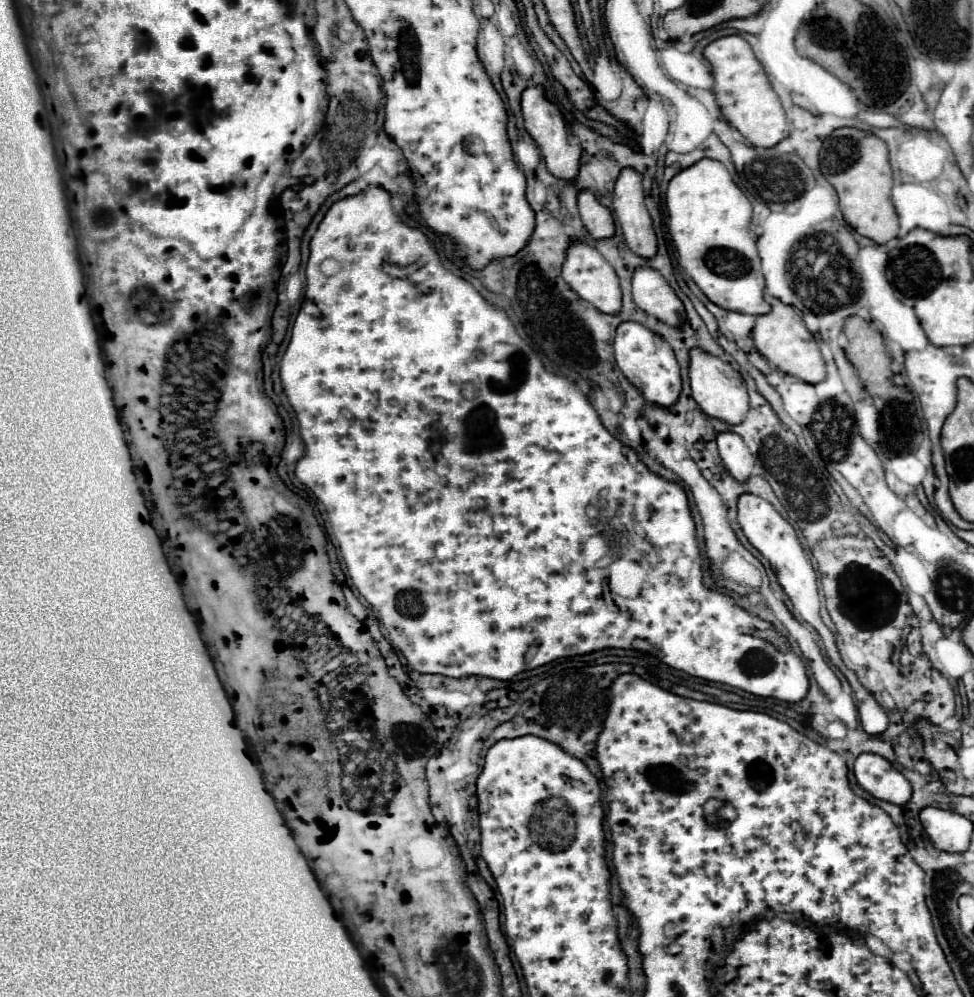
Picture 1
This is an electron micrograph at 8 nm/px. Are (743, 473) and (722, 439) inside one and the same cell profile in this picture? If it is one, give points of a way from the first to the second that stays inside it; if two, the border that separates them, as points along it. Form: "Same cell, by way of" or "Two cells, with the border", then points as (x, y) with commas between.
Same cell, by way of (725, 452)

